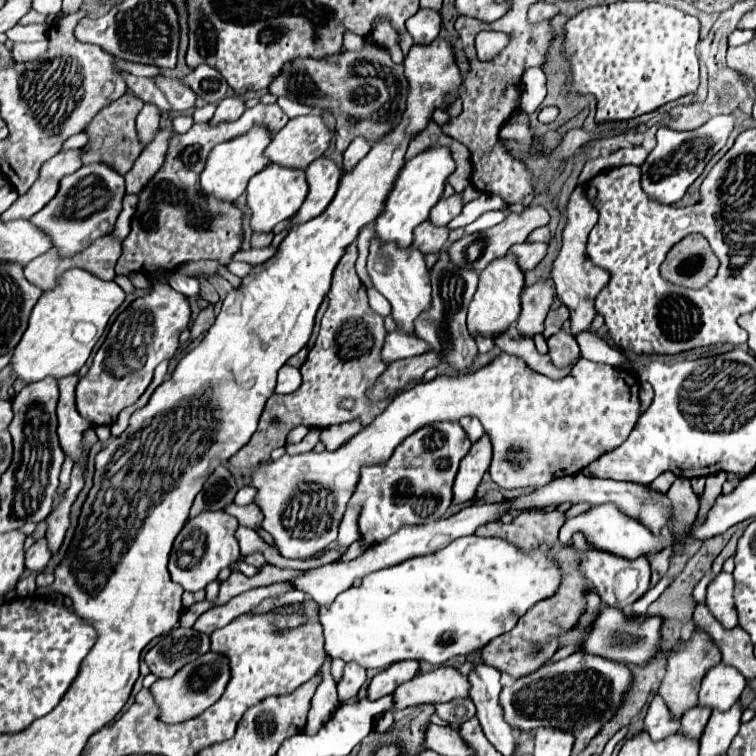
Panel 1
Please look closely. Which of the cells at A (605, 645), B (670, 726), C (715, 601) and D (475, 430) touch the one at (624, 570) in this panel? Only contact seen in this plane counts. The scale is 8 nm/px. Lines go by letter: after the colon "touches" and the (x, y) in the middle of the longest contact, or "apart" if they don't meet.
A: touches (615, 607)
B: apart
C: apart
D: apart

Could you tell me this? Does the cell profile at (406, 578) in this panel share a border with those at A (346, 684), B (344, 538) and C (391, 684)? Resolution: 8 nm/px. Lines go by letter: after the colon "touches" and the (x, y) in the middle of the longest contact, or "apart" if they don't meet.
A: touches (357, 663)
B: apart
C: touches (400, 661)

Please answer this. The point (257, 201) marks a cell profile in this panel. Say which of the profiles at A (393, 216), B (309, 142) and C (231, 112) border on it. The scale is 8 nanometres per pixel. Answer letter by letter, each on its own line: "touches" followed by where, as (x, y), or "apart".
A: apart
B: touches (287, 166)
C: apart

